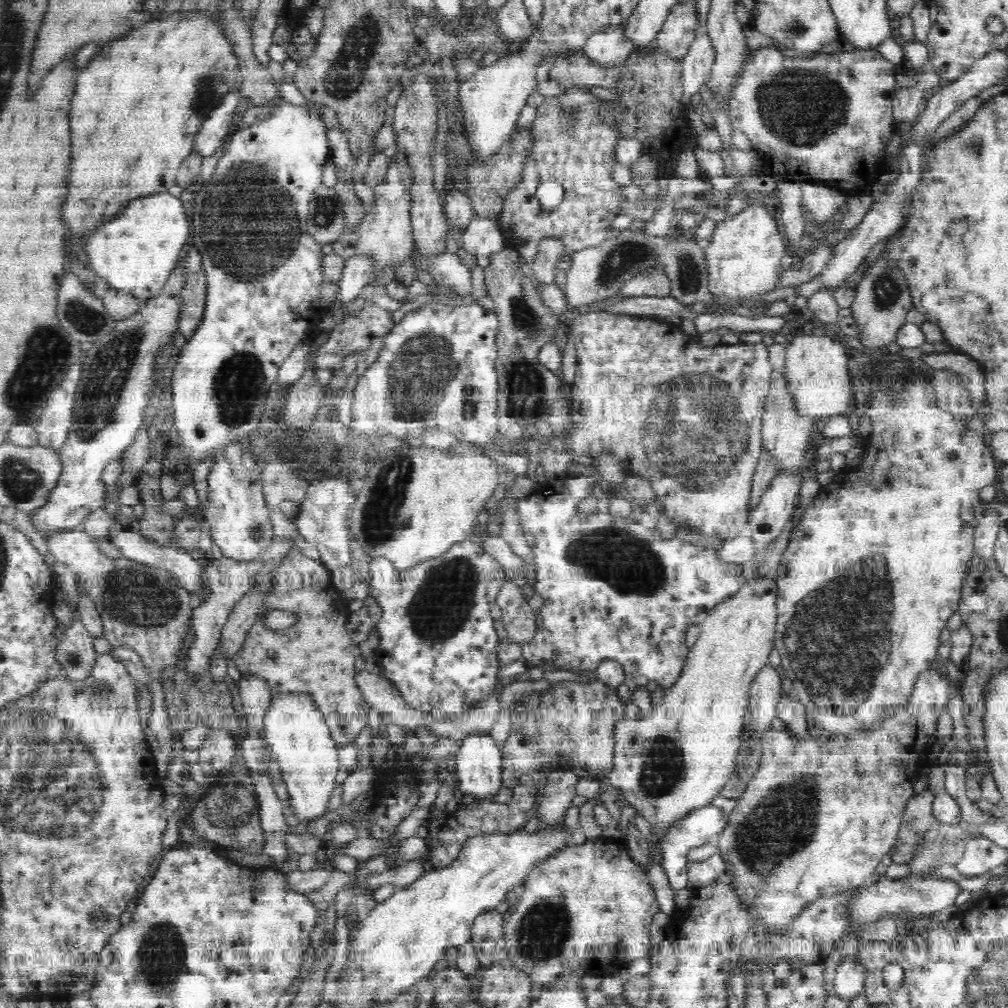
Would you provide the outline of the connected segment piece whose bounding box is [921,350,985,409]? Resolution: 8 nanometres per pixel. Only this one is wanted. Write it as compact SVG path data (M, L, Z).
M951 350L949 352L928 352L921 359L932 369L951 368L959 372L965 378L973 396L973 402L977 409L977 403L984 399L985 374L980 368L980 363L969 354Z

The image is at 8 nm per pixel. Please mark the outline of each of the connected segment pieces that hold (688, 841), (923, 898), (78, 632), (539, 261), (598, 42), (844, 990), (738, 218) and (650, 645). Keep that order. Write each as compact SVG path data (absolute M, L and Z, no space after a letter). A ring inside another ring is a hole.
M702 805L698 808L690 808L684 816L680 816L678 820L670 822L666 828L662 828L659 833L660 863L666 879L668 879L668 887L672 889L672 895L678 894L680 890L688 888L688 879L686 873L686 855L691 848L702 846L705 843L713 841L718 834L724 830L726 826L726 814L714 805Z
M882 876L879 881L871 887L862 887L860 895L857 896L856 903L853 904L853 920L874 922L882 912L896 914L905 920L915 922L919 917L929 918L932 913L944 910L948 906L953 906L954 900L962 888L958 881L950 878L930 877L929 879L903 878L888 879Z
M81 623L68 627L57 654L63 677L74 683L84 683L91 677L99 655L94 649L93 638Z
M546 237L539 244L538 254L530 262L532 272L536 277L536 282L544 285L554 285L556 280L556 268L559 265L560 258L565 252L563 241L556 237Z
M621 27L620 29L606 28L604 32L596 32L596 34L590 36L590 39L586 42L585 47L581 49L581 52L599 70L612 70L612 68L621 69L624 67L626 59L630 57L630 54L634 50L635 47L631 44L631 41L623 36Z
M846 956L838 968L834 978L832 995L842 1000L852 1000L863 992L863 968L855 964L850 956Z
M750 191L745 196L746 200L743 208L718 221L709 242L704 243L710 295L746 300L775 289L774 280L776 280L778 274L782 274L780 258L786 254L786 244L784 244L784 238L778 231L778 224L774 220L774 216L766 209L767 198L765 198L765 194L756 191Z
M575 474L565 475L563 478L551 479L543 481L537 486L536 493L528 497L520 504L520 517L522 517L522 527L526 533L532 533L535 538L536 545L531 548L531 559L533 564L533 586L535 592L538 592L544 603L542 608L535 612L536 625L538 625L538 634L535 639L528 644L522 645L523 660L528 666L539 666L543 671L569 670L579 669L580 671L594 671L598 660L602 658L613 658L622 663L625 670L624 684L629 690L634 692L638 686L646 686L648 682L656 682L659 687L669 689L677 682L682 674L684 665L686 664L686 656L688 656L689 648L686 645L687 627L693 623L700 624L703 622L710 608L714 604L718 604L720 600L728 596L730 592L734 592L740 584L742 584L743 566L734 564L727 567L726 564L719 563L715 559L715 550L711 548L697 547L688 537L678 536L676 539L663 539L660 533L655 530L647 529L638 521L631 521L629 518L618 518L610 514L591 514L588 516L578 516L576 507L581 500L593 496L593 490L596 488L596 478L592 474Z

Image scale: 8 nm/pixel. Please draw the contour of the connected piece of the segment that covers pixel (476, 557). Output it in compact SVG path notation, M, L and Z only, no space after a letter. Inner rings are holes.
M466 538L452 544L450 549L447 549L443 554L420 561L419 564L411 565L408 569L398 569L398 566L394 565L394 562L390 561L390 559L386 559L384 555L378 557L368 555L368 568L370 575L369 586L371 586L373 595L376 596L382 610L381 620L375 627L379 636L379 647L376 649L379 656L378 666L395 683L406 704L412 710L422 712L422 714L430 716L430 719L436 720L436 722L442 722L455 721L470 709L481 707L488 702L494 696L494 690L497 688L496 684L500 681L498 671L501 667L499 653L501 641L498 639L498 634L496 634L496 628L494 628L492 610L493 606L497 604L497 596L500 591L512 577L511 572L506 570L505 564L498 561L498 558L494 557L493 554L486 553L486 548L482 543L473 543L471 539Z

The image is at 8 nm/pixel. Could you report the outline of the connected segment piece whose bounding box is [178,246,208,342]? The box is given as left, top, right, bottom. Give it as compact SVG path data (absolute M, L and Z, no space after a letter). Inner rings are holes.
M188 246L188 268L190 276L189 283L184 290L184 303L181 306L181 322L179 324L178 337L182 342L188 342L191 336L198 330L202 322L207 303L207 278L202 272L202 262L197 250L193 246Z

